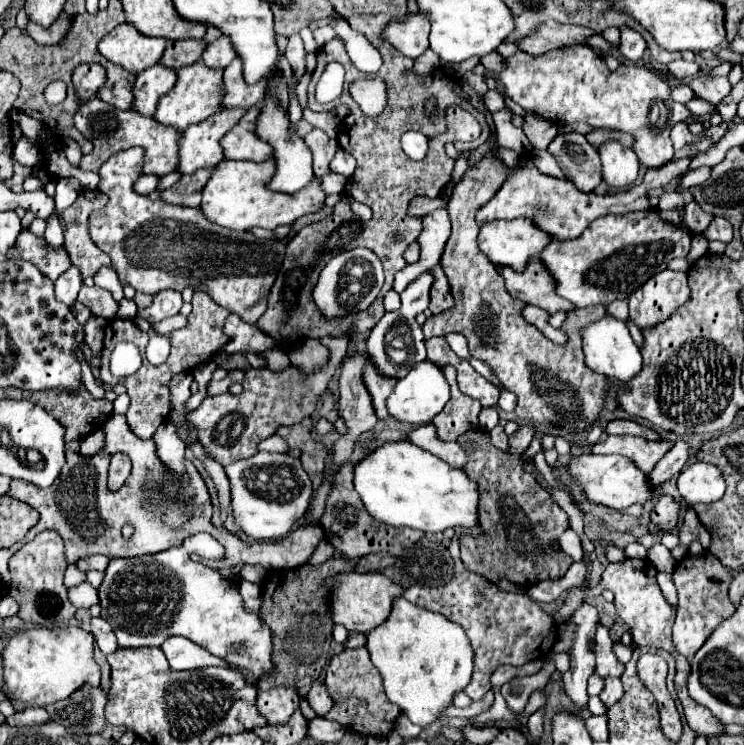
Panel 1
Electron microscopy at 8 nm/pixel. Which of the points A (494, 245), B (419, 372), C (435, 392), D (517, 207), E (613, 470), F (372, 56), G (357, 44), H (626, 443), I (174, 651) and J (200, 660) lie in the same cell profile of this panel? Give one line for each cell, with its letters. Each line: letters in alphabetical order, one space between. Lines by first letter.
A
B C
D
E
F G
H
I J

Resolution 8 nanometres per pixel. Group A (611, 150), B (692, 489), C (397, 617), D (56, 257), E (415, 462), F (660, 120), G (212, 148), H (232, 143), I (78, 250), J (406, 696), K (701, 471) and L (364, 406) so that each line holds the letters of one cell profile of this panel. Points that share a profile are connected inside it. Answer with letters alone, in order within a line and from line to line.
A
B K
C J
D
E
F
G
H
I
L

